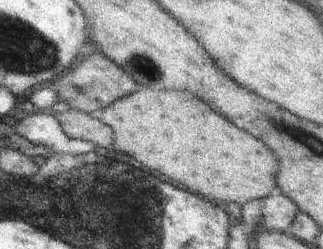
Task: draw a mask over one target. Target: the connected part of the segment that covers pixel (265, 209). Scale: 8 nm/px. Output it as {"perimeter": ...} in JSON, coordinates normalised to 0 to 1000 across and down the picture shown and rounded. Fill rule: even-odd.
{"perimeter":[[[879,779],[836,787],[830,783],[811,807],[808,884],[817,888],[820,912],[836,928],[867,928],[892,936],[895,916],[926,847],[926,831],[892,799]]]}

